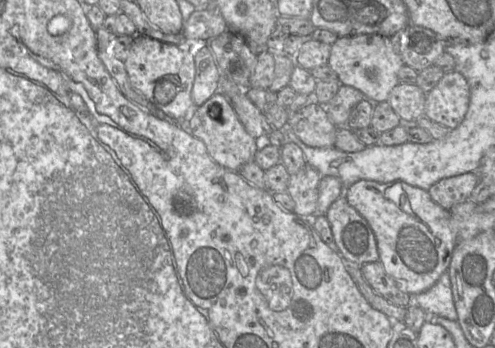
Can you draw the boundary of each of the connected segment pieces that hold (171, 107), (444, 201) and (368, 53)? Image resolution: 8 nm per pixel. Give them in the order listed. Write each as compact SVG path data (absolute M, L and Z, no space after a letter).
M135 35L129 55L126 60L124 60L124 64L130 84L136 91L165 115L171 117L173 120L185 121L186 125L188 115L195 107L192 100L192 88L196 73L194 57L195 49L193 46L178 46L151 37Z
M477 172L443 178L428 190L432 200L447 211L455 205L468 200L479 182Z
M362 34L339 37L332 45L328 65L337 74L341 85L360 90L373 103L388 100L392 89L399 84L398 73L404 64L395 51L390 37Z

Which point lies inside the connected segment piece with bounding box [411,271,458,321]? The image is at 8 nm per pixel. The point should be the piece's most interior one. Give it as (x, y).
(438, 300)

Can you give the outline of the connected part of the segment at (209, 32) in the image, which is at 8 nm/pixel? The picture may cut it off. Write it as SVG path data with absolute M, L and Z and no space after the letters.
M195 9L184 22L182 33L187 41L209 41L228 29L221 14L213 14L206 9Z

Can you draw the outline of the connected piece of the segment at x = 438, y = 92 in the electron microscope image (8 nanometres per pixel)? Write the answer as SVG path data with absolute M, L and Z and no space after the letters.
M458 71L446 72L426 94L424 116L452 130L463 121L469 107L470 88Z

